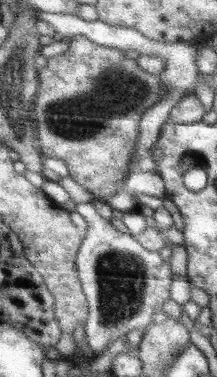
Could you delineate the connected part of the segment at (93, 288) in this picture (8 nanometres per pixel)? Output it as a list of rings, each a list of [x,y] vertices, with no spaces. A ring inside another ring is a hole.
[[[92,202],[75,204],[74,208],[86,221],[86,231],[82,233],[81,247],[78,248],[76,266],[78,277],[81,282],[81,289],[84,291],[89,314],[84,322],[85,340],[90,351],[96,355],[104,350],[110,341],[126,335],[132,330],[143,328],[142,336],[146,328],[152,324],[152,313],[161,309],[165,299],[170,298],[171,276],[173,275],[169,262],[159,256],[159,252],[144,249],[131,234],[121,233],[103,219]]]

